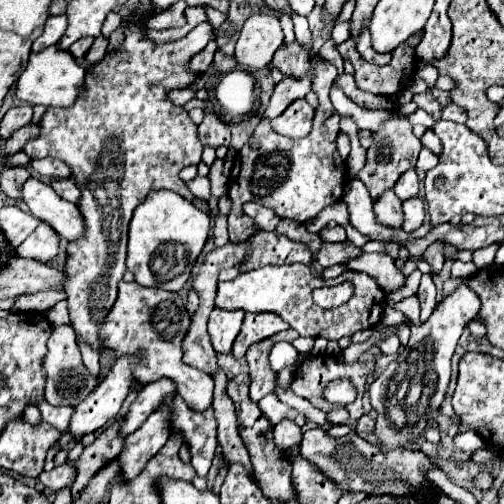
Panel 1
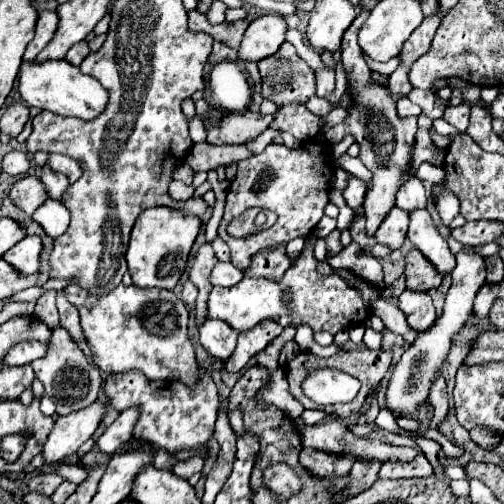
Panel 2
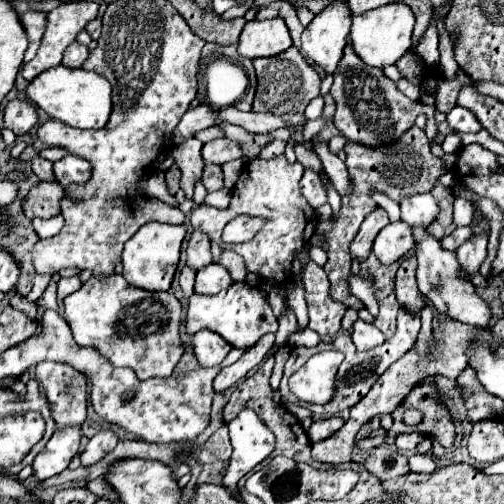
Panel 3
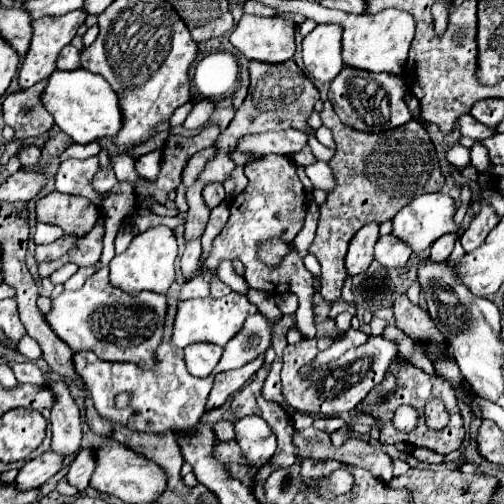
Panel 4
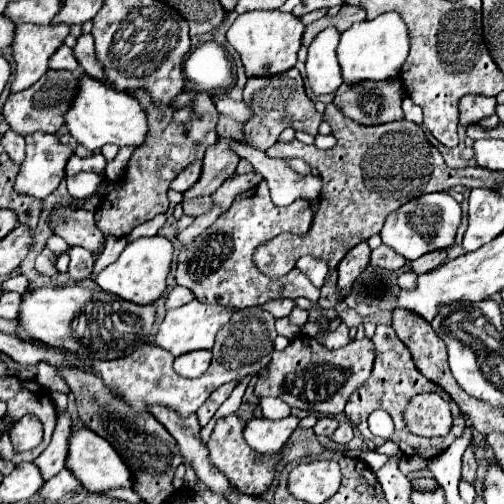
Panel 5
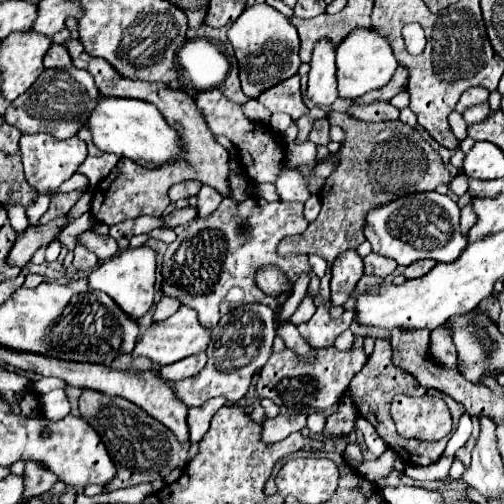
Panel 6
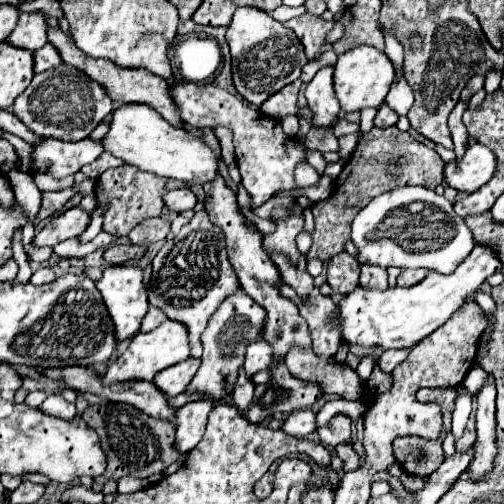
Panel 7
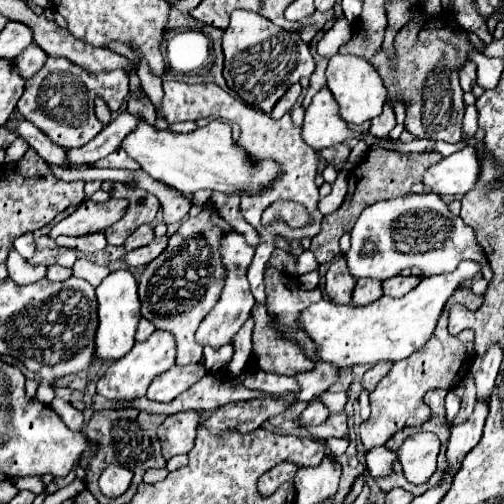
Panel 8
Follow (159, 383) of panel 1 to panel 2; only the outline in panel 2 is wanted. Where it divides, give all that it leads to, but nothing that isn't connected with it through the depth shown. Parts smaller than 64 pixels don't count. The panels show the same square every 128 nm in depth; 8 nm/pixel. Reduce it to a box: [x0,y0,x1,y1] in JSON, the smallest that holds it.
[96,406,140,454]

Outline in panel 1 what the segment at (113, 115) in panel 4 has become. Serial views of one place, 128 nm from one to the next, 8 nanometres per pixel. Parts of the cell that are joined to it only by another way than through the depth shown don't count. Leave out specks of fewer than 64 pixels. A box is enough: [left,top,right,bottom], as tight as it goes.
[16,46,86,108]

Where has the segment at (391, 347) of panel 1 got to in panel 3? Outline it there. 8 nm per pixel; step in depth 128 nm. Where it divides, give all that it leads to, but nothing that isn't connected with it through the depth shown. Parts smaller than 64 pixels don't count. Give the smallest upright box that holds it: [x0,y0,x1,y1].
[352,320,384,352]

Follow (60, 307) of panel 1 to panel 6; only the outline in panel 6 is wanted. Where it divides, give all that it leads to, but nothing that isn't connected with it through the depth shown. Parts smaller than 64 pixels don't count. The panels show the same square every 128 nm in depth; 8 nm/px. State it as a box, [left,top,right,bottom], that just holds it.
[72,244,98,272]

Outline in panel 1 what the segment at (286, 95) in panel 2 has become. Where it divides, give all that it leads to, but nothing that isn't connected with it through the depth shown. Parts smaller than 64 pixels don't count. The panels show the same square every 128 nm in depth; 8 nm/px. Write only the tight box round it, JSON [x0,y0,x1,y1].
[270,42,310,76]

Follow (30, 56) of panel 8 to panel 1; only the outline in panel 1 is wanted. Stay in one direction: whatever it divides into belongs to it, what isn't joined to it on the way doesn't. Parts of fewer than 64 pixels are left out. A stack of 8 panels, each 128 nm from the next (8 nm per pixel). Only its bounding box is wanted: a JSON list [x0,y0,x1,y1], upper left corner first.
[70,38,92,60]

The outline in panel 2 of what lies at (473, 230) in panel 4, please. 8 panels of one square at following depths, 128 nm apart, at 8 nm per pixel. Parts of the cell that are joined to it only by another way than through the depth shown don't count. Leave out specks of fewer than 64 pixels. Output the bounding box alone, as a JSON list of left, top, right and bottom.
[386,248,486,414]

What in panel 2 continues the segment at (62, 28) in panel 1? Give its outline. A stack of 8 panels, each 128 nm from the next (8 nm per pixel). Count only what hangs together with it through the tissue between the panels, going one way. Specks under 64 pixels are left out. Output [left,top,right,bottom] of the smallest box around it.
[24,12,60,60]

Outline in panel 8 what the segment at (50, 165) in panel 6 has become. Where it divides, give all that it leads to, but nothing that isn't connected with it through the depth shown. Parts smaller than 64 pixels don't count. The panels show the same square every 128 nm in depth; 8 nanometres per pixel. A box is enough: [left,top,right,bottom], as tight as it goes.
[66,112,140,166]

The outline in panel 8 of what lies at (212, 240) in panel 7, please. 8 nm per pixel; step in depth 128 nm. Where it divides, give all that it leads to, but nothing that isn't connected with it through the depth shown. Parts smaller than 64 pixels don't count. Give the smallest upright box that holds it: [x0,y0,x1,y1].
[138,210,224,366]

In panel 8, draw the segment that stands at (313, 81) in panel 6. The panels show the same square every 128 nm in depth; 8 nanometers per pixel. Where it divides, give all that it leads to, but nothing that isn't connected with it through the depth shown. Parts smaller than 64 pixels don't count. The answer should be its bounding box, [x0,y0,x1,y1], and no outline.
[302,86,352,150]

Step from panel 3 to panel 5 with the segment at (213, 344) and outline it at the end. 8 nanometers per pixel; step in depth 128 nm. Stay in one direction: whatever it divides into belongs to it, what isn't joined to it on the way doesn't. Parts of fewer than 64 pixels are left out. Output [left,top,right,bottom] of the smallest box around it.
[174,352,212,378]

